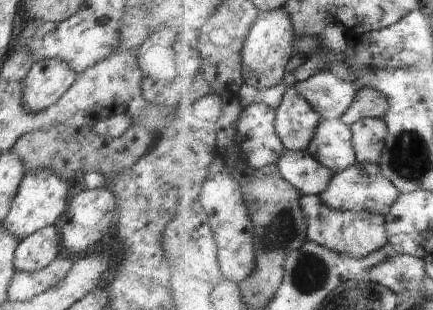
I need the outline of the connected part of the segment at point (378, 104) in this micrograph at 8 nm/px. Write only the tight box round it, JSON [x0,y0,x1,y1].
[342,87,390,125]

